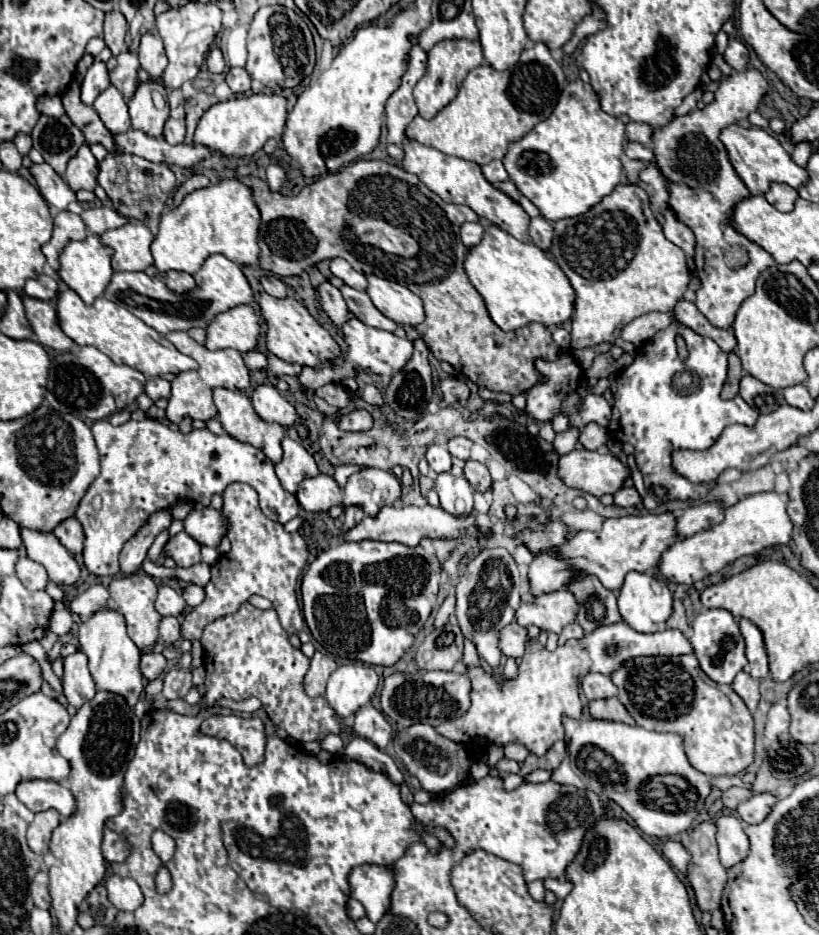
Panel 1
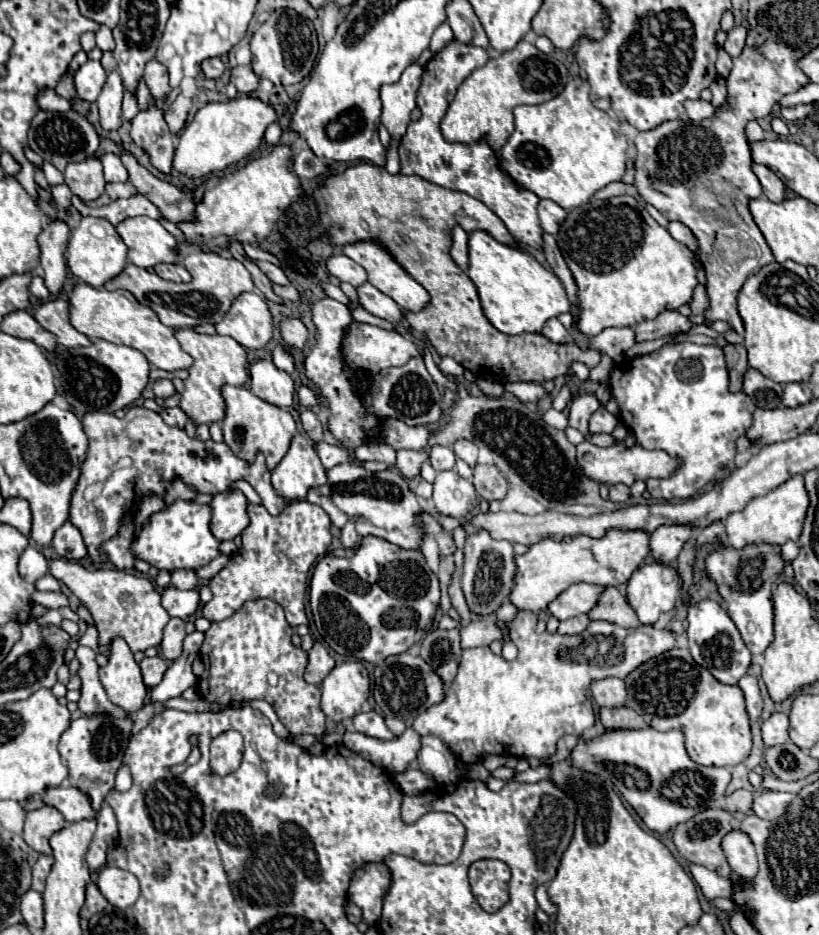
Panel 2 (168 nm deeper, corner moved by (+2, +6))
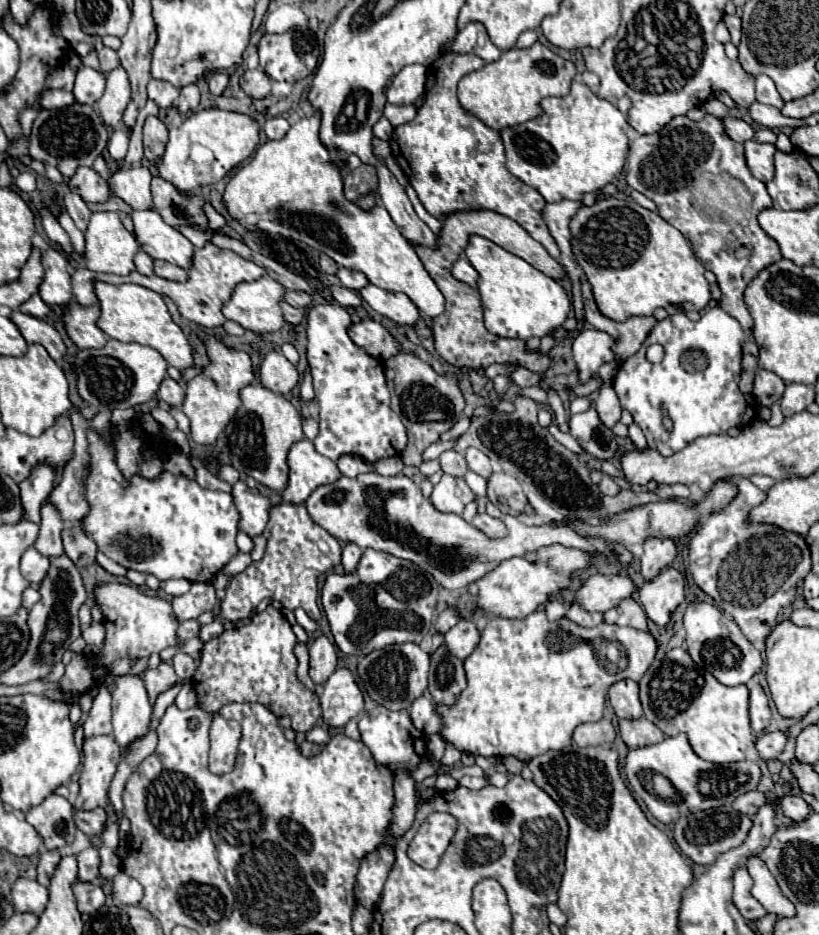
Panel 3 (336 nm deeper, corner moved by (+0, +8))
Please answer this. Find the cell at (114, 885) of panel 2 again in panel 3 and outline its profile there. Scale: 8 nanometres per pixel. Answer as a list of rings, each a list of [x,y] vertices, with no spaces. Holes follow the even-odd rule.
[[[122,870],[112,878],[112,896],[120,906],[136,906],[142,898],[142,886]]]

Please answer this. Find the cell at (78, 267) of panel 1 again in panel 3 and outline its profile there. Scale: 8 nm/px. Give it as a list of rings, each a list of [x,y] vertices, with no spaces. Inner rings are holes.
[[[94,212],[90,218],[90,224],[84,232],[84,238],[86,238],[86,250],[82,254],[82,260],[88,270],[110,272],[110,274],[120,274],[120,276],[126,276],[134,270],[132,258],[138,252],[138,242],[122,226],[116,212]]]

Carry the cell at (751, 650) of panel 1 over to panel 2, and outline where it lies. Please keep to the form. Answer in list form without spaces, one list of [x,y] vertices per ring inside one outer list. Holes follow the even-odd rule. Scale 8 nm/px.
[[[720,540],[716,542],[714,552],[710,552],[704,558],[706,574],[716,582],[720,596],[726,602],[726,612],[734,620],[738,632],[742,634],[742,640],[746,648],[760,656],[770,646],[774,634],[774,612],[772,612],[772,590],[780,582],[780,576],[784,572],[788,562],[782,558],[780,546],[774,544],[748,544],[742,550],[736,550],[732,546],[724,546]]]

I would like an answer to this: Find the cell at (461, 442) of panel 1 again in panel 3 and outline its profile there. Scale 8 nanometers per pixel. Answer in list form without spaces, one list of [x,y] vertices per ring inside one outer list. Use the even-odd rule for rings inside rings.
[[[468,448],[466,450],[466,462],[468,462],[468,468],[472,468],[476,474],[488,478],[492,468],[490,468],[490,460],[484,452],[480,452],[478,448]]]

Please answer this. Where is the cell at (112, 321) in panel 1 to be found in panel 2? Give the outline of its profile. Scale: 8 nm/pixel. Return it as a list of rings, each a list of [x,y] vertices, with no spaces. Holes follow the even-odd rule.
[[[76,284],[74,292],[70,294],[70,322],[90,340],[102,338],[112,344],[124,344],[140,350],[156,368],[174,372],[192,366],[192,356],[180,348],[178,340],[174,338],[174,330],[164,326],[158,314],[152,308],[140,304],[128,290],[108,292],[88,284]]]

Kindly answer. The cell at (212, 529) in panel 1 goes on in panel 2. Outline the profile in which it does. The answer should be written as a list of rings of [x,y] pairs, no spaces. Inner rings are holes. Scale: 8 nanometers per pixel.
[[[226,490],[214,496],[212,506],[212,534],[220,540],[234,540],[248,528],[248,500],[240,490]]]

